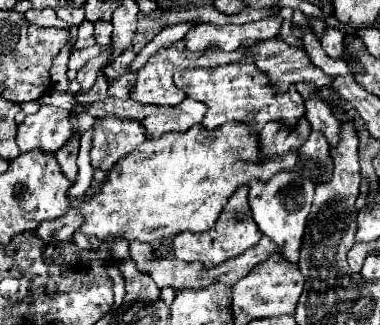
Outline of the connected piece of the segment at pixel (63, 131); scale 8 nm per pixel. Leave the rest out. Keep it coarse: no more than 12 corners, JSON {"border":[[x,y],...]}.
{"border":[[41,106],[17,130],[21,152],[55,154],[73,134],[71,110]]}

